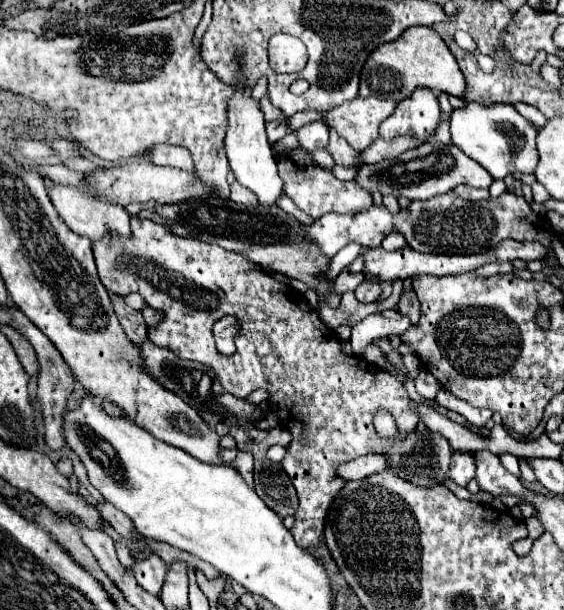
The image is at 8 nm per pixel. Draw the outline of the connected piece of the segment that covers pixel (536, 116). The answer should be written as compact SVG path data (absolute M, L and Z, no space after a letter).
M516 103L514 105L516 107L516 111L526 119L526 121L530 121L536 129L542 129L542 125L548 121L536 107L532 107L532 105L524 105L524 103Z

